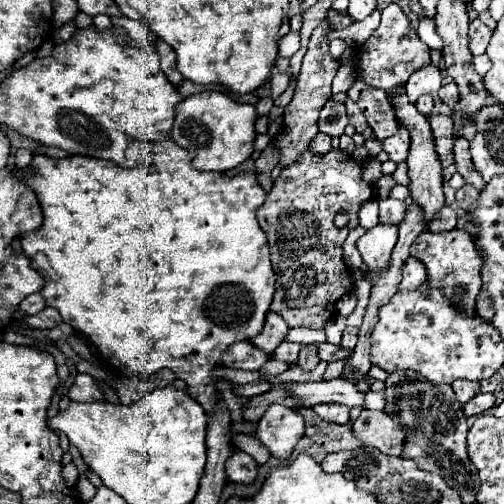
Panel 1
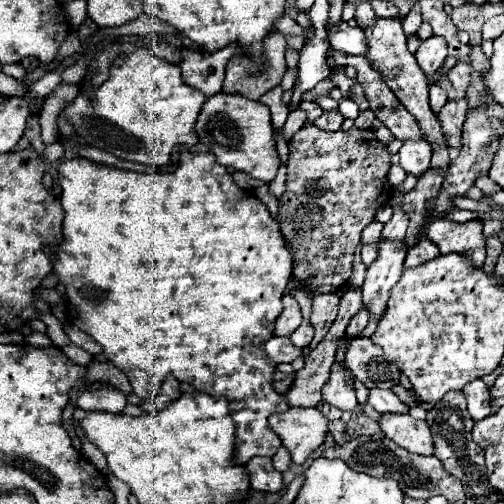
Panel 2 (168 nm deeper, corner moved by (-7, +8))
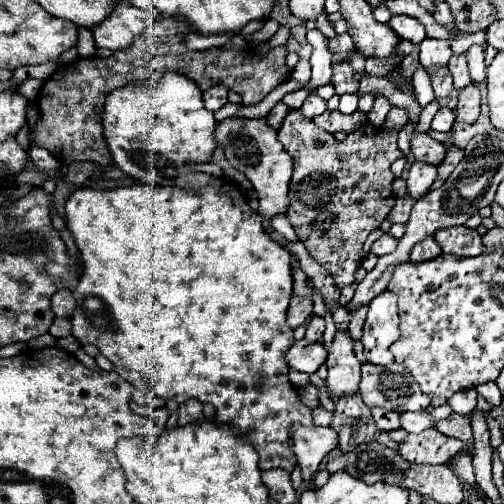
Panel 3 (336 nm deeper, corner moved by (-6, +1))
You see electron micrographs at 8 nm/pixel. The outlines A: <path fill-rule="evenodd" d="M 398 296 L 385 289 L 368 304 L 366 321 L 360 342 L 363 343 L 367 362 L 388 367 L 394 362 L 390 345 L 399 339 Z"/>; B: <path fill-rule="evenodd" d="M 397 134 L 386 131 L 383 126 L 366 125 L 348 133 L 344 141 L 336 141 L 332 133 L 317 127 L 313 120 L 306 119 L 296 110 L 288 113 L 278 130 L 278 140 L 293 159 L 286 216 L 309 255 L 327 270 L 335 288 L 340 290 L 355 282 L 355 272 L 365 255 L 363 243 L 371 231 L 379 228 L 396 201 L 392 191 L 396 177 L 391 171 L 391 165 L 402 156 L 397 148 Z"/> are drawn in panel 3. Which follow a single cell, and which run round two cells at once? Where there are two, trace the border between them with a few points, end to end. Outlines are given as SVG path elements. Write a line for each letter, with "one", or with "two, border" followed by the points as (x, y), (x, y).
A: one
B: one

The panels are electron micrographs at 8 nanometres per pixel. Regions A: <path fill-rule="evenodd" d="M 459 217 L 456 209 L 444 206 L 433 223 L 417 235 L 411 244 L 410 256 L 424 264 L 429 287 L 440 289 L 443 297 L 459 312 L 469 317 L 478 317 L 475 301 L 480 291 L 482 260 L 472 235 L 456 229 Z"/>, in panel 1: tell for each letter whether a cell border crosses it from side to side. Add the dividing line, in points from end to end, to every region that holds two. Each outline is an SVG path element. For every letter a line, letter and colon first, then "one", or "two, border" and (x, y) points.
A: two, border (427, 229), (433, 232), (455, 229)

